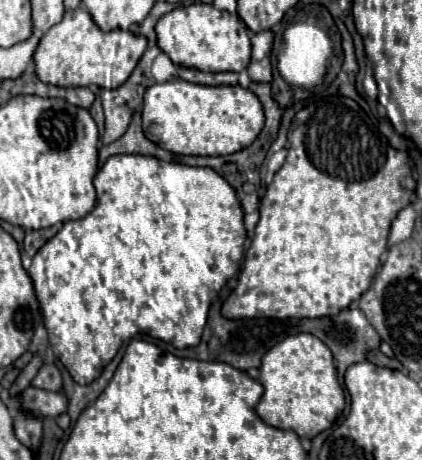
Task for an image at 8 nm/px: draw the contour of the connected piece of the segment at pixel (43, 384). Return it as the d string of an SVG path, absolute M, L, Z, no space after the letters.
M45 362L37 376L33 378L31 386L35 388L43 388L43 390L61 390L61 372L53 362Z

